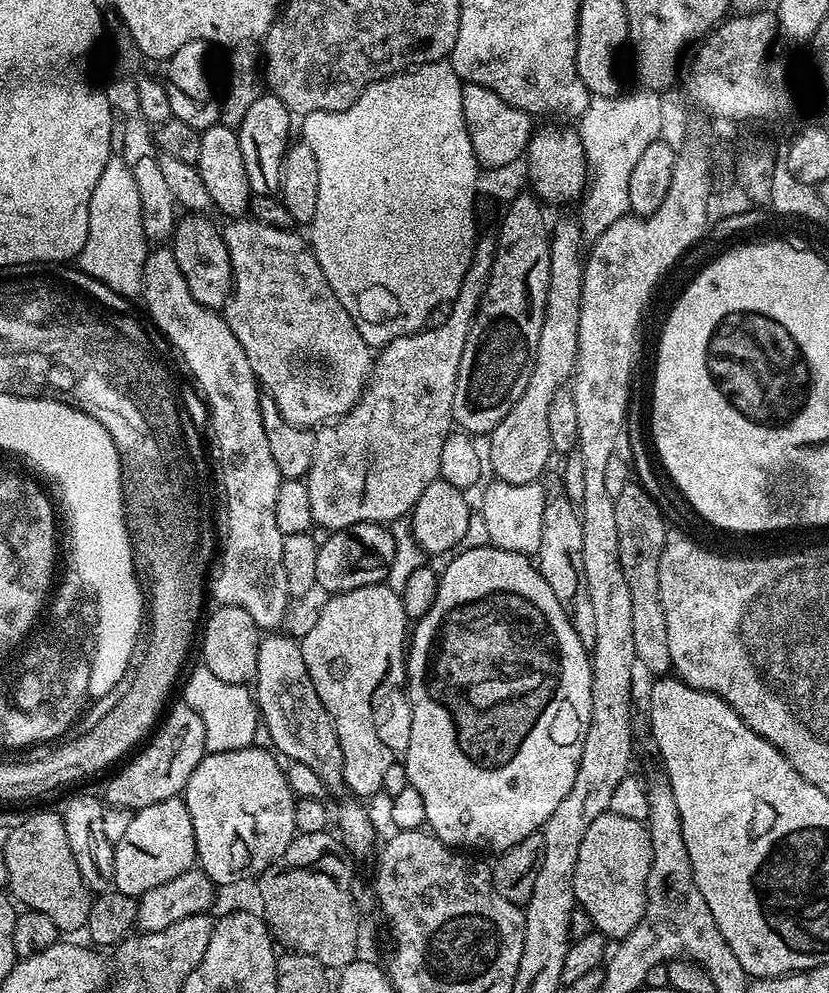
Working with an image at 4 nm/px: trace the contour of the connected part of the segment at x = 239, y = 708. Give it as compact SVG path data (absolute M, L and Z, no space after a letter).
M197 666L192 673L183 681L184 696L183 703L190 706L190 710L194 710L194 714L198 714L198 718L202 718L202 730L206 730L205 749L208 752L233 752L234 750L242 750L243 748L253 747L258 727L258 709L256 707L256 698L251 687L235 684L234 682L222 682L222 678L210 674L210 670L203 666Z

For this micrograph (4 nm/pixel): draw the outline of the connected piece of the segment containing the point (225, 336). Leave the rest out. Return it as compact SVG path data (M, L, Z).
M156 246L149 251L146 262L144 263L144 291L142 300L148 303L148 312L152 315L154 323L160 327L160 332L176 347L178 355L184 359L184 364L188 367L190 375L196 379L196 384L200 387L202 395L208 399L208 412L212 415L212 440L216 443L216 460L220 463L220 484L224 487L224 545L222 543L218 548L218 563L215 565L216 577L214 575L210 580L210 596L216 599L217 605L225 604L226 606L238 606L242 610L246 610L246 614L250 614L250 618L254 618L254 622L261 630L276 630L280 623L284 620L284 615L288 612L288 603L290 597L288 595L288 587L286 586L286 570L282 570L282 542L284 535L282 530L278 530L278 521L274 519L274 502L278 502L278 490L280 489L281 474L277 464L274 462L273 456L270 455L270 445L266 443L266 430L262 426L262 414L260 413L260 397L261 389L258 387L258 381L254 370L250 370L250 362L246 358L246 350L242 350L242 346L238 346L238 338L234 338L234 330L230 330L230 326L225 322L223 315L217 309L202 306L194 298L194 294L190 294L190 286L186 286L186 278L182 278L182 270L178 270L178 262L174 258L171 247Z

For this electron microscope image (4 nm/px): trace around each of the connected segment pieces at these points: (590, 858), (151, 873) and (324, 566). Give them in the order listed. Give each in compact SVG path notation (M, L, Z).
M603 812L586 830L586 838L582 838L582 847L578 849L578 862L574 866L572 893L576 896L576 904L592 920L593 929L605 938L619 942L638 926L648 901L648 875L652 866L652 843L648 837L648 829L634 818L622 818L622 814Z
M180 796L167 798L164 802L146 806L133 815L126 834L114 844L114 878L115 891L139 898L146 890L154 890L154 886L162 886L162 882L170 882L170 878L178 878L178 874L187 872L197 863L196 839L194 838L194 822L190 822L190 810L184 805Z
M367 520L349 528L335 529L318 550L318 570L316 571L316 588L324 594L349 592L362 586L383 584L388 579L388 571L392 569L396 543L391 531L375 520Z

